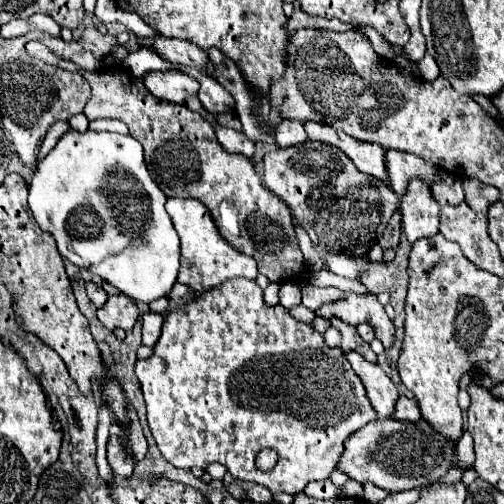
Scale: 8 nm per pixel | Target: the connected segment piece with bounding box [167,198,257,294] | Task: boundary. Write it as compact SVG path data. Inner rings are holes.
M169 198L167 214L171 216L173 226L181 240L181 268L179 268L177 282L189 286L195 294L203 294L207 290L221 286L223 282L231 278L255 278L257 276L255 260L241 254L233 246L227 246L227 242L219 236L217 226L211 222L213 218L209 210L199 200Z

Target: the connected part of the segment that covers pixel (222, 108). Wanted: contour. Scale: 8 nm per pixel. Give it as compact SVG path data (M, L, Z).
M199 74L199 82L201 82L201 88L199 88L199 102L201 106L211 112L211 114L221 114L221 112L233 112L235 108L235 100L233 96L213 78L209 78L207 74Z

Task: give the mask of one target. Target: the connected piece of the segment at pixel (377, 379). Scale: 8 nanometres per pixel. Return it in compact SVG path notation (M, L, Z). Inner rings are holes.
M347 352L347 360L353 366L355 374L361 378L363 388L369 396L369 402L373 404L373 410L379 418L391 418L395 404L397 404L397 388L391 382L391 378L379 368L379 364L371 364L365 358L361 358L357 352Z

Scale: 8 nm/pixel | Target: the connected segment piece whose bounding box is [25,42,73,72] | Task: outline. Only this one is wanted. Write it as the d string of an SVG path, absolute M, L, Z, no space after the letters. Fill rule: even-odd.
M27 42L27 44L25 44L25 50L27 50L29 56L35 56L35 58L43 60L45 64L53 64L53 66L57 66L57 68L63 68L63 70L73 72L73 64L71 64L71 62L57 58L57 56L51 54L41 42Z

